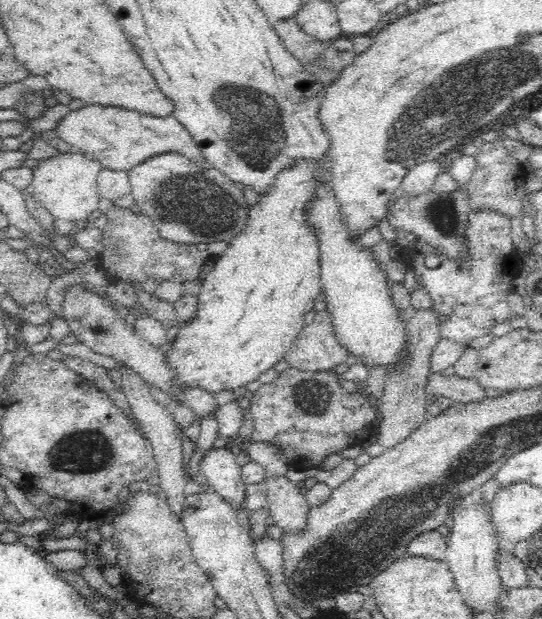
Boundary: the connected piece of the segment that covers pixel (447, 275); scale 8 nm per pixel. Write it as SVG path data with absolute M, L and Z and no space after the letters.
M470 209L468 227L466 227L467 251L462 258L452 260L440 254L432 245L415 239L403 249L399 261L412 268L416 273L418 286L424 287L427 295L432 298L433 307L439 314L440 337L449 339L467 346L472 339L484 337L491 332L496 322L509 322L514 313L508 304L508 296L514 293L513 282L520 275L520 254L514 249L510 236L510 217L506 217L492 209Z

